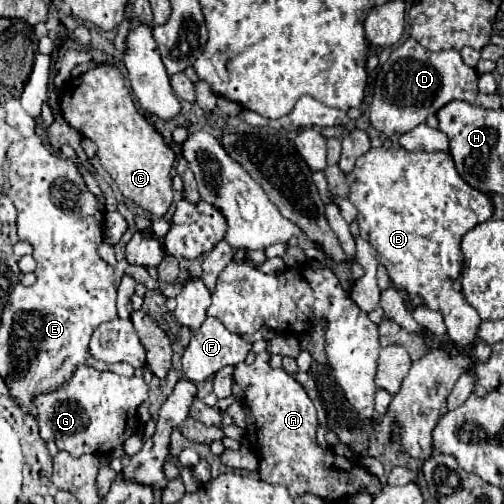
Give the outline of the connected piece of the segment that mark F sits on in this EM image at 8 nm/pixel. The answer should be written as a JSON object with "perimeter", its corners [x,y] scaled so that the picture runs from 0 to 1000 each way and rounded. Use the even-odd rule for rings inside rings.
{"perimeter":[[[411,631],[399,651],[383,655],[379,679],[363,698],[363,734],[367,746],[383,758],[399,758],[407,750],[415,750],[419,742],[427,742],[431,734],[438,734],[442,726],[466,726],[474,718],[486,714],[486,706],[494,702],[498,683],[490,675],[482,675],[478,667],[454,659],[431,631]]]}

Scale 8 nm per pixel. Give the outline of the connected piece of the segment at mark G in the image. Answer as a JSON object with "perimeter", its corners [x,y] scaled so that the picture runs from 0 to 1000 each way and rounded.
{"perimeter":[[[157,726],[145,746],[109,774],[69,786],[77,861],[145,909],[165,901],[216,901],[272,857],[272,806],[292,798],[292,762],[276,746],[236,746],[196,738],[181,726]]]}

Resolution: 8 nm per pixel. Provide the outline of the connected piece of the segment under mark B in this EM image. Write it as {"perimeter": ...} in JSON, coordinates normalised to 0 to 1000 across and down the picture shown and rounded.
{"perimeter":[[[796,290],[736,294],[728,306],[712,310],[704,333],[688,345],[688,369],[696,377],[692,397],[712,417],[708,440],[716,472],[728,476],[748,496],[748,516],[768,532],[780,567],[812,583],[831,583],[843,595],[847,611],[871,615],[879,623],[887,643],[887,667],[899,679],[915,687],[935,687],[950,714],[966,714],[974,687],[966,679],[946,675],[954,631],[923,599],[919,583],[895,571],[895,556],[903,556],[915,544],[919,528],[915,472],[935,452],[978,429],[974,389],[931,369],[911,349],[891,302],[808,302]]]}

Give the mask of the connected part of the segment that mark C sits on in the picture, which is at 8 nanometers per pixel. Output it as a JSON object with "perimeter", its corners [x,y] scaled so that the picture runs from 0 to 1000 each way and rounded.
{"perimeter":[[[196,127],[157,151],[133,206],[121,206],[125,234],[169,274],[192,286],[192,313],[232,365],[236,381],[284,417],[319,433],[343,401],[339,337],[347,302],[327,290],[319,266],[272,222],[244,147],[228,127]]]}

